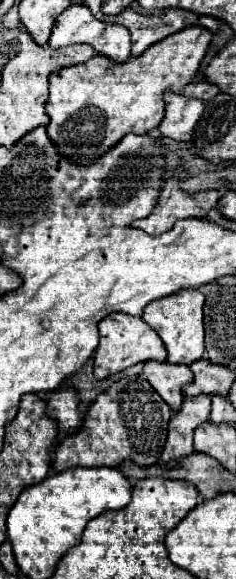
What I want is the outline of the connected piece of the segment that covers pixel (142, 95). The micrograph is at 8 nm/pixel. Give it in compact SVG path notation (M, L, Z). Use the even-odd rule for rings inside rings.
M190 26L190 28L184 28L184 30L164 38L162 42L156 42L142 56L130 58L124 64L114 64L108 58L96 54L84 64L62 68L62 70L50 74L50 96L46 100L46 114L50 116L50 124L46 126L48 138L54 142L54 146L58 146L58 152L64 158L78 162L78 166L88 166L90 162L94 162L96 158L106 154L106 150L114 148L116 142L120 142L126 134L152 132L164 118L162 116L164 114L164 102L162 102L164 90L172 90L172 92L180 94L182 88L188 82L192 82L192 78L198 72L200 60L206 54L210 38L212 38L210 30Z

